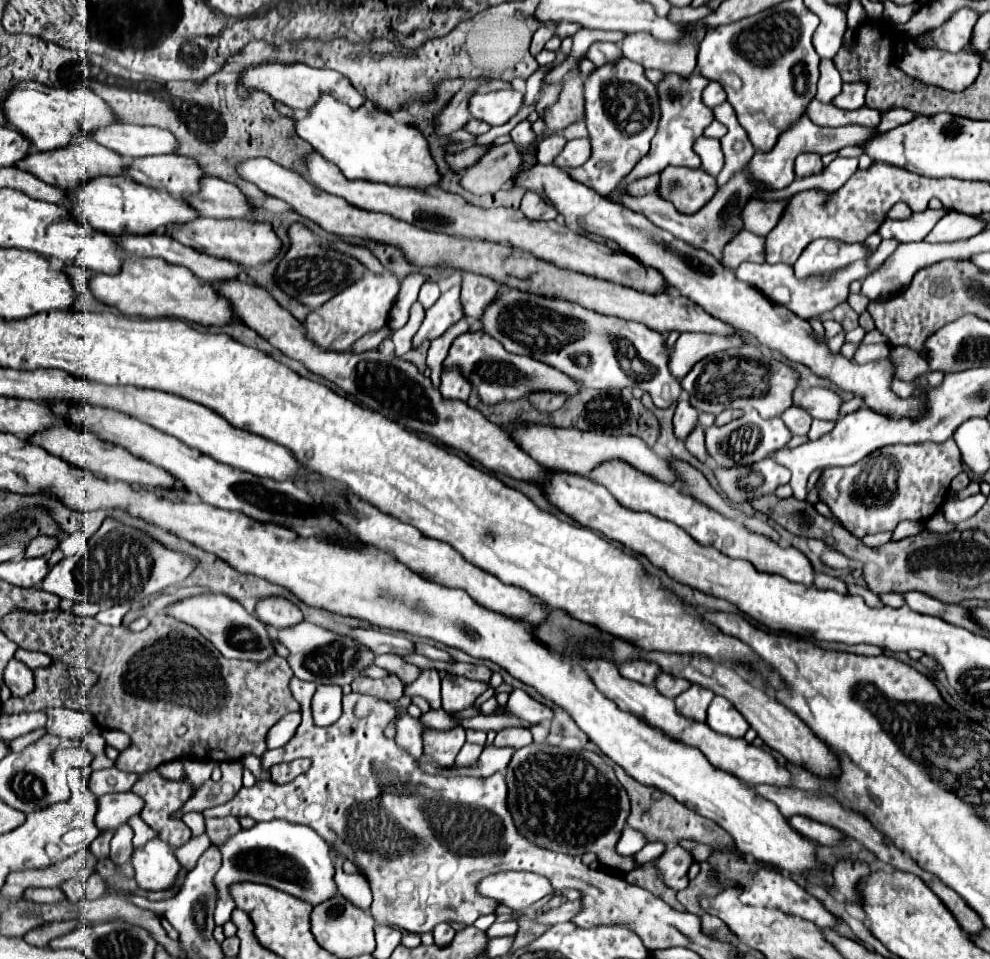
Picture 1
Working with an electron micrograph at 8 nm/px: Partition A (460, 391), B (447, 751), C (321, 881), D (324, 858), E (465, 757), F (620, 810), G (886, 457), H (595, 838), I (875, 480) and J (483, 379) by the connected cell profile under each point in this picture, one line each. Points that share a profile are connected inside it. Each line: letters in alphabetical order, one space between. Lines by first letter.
A
B
C D
E
F H
G I
J

